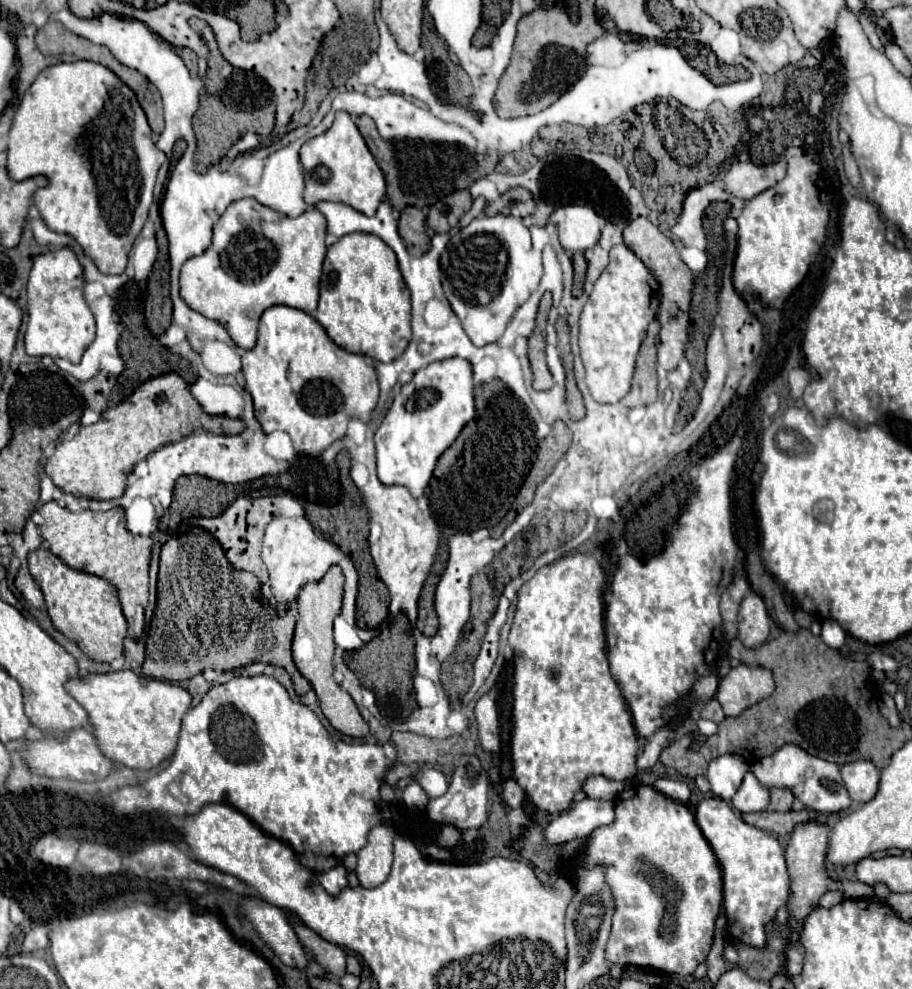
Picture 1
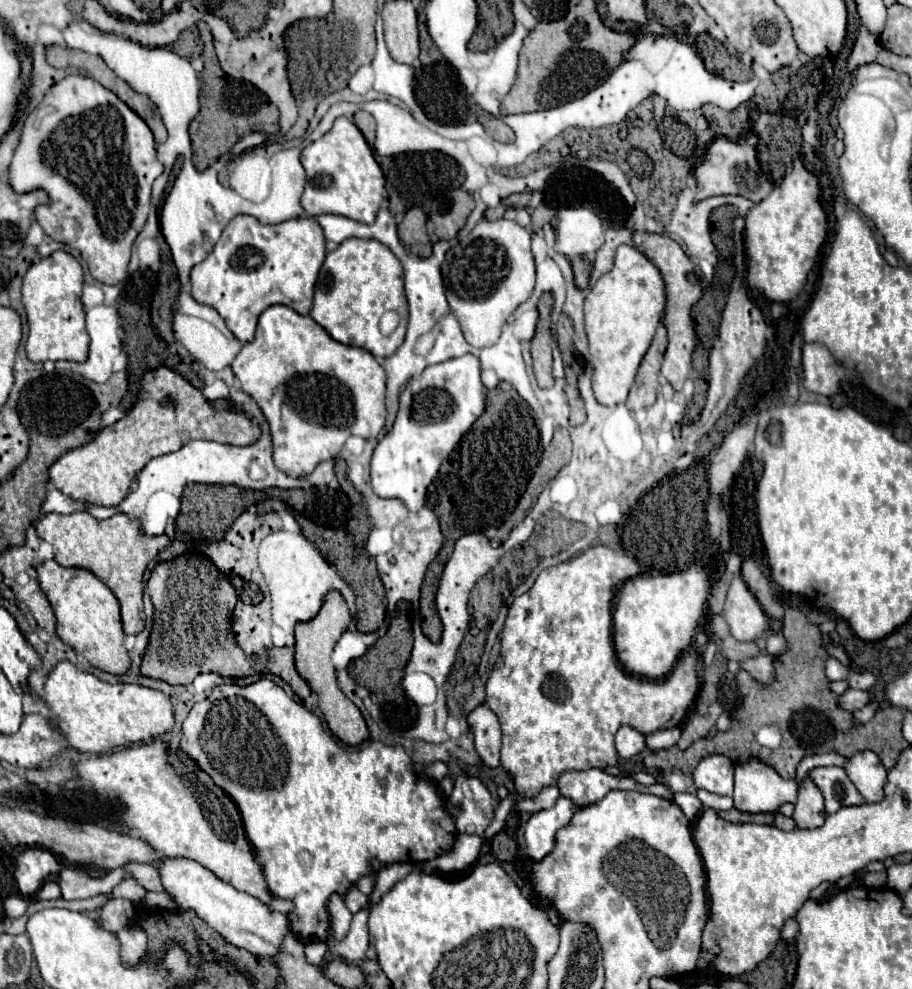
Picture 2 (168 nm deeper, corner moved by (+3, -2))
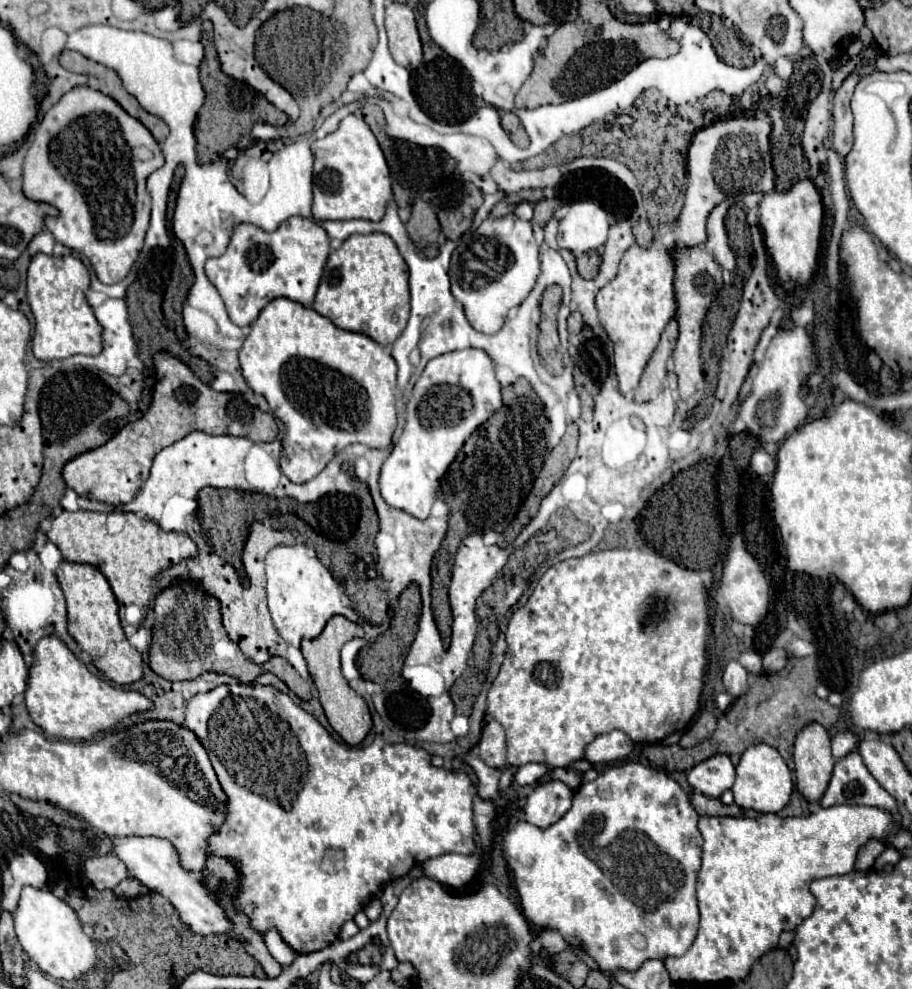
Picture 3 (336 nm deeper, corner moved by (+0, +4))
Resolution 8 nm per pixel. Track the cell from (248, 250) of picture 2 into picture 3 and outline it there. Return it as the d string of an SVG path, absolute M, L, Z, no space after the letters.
M291 216L273 232L243 222L235 226L227 250L205 262L205 274L221 294L231 322L245 328L259 316L261 308L279 296L311 308L327 256L329 236L311 218Z

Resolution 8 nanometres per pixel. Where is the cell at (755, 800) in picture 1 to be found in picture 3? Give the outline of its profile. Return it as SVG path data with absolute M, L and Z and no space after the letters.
M755 744L745 750L741 762L737 764L733 794L735 794L735 804L741 808L753 808L763 814L779 812L793 794L793 774L775 748L767 744Z

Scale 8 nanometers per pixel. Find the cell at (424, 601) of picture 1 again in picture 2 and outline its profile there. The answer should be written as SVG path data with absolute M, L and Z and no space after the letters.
M500 382L496 390L488 390L488 404L484 416L480 416L474 428L464 434L454 456L450 456L448 462L444 462L444 466L440 468L434 480L438 494L436 514L440 518L446 542L438 552L436 560L428 566L420 598L422 632L432 642L440 642L442 638L442 622L434 600L444 564L454 550L456 538L474 530L486 532L488 528L498 528L506 520L506 514L510 516L514 512L520 496L526 490L528 480L534 474L534 468L542 458L542 448L538 444L540 436L534 424L532 408L518 396L516 390L508 386L508 382Z

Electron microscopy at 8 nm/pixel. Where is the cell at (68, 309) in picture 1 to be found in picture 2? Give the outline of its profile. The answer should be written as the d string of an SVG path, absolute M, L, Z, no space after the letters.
M60 250L48 258L40 258L28 268L22 286L22 304L26 308L30 326L26 344L28 360L86 362L90 340L84 328L84 306L80 302L80 294L82 294L82 266L72 254Z

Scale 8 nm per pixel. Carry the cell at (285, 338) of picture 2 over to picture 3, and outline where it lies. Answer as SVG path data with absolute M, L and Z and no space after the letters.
M289 298L271 300L251 324L251 332L245 336L239 350L239 362L243 378L257 394L263 394L285 424L281 470L291 482L307 482L315 478L337 452L349 444L361 442L369 448L389 448L391 436L397 426L395 414L395 374L397 366L391 354L383 350L375 340L365 334L355 334L337 328L329 318L321 316L313 308L305 308Z

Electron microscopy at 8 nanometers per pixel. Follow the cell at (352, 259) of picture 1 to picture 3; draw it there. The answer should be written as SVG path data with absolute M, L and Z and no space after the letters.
M353 234L349 236L339 250L333 250L325 270L321 284L317 288L317 296L313 308L329 318L335 326L349 332L359 332L373 338L381 346L393 344L405 330L409 320L409 272L403 256L399 254L395 242L387 234Z

